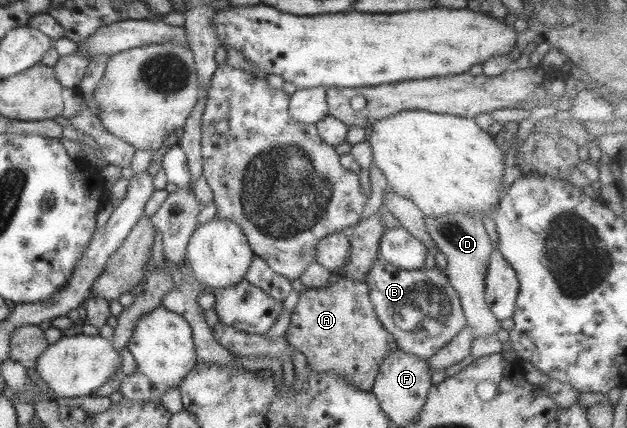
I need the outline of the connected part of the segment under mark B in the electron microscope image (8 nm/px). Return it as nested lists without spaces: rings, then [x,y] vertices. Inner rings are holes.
[[[379,258],[364,282],[368,285],[377,319],[395,337],[402,351],[419,358],[431,358],[467,325],[459,296],[437,267],[409,271]]]

